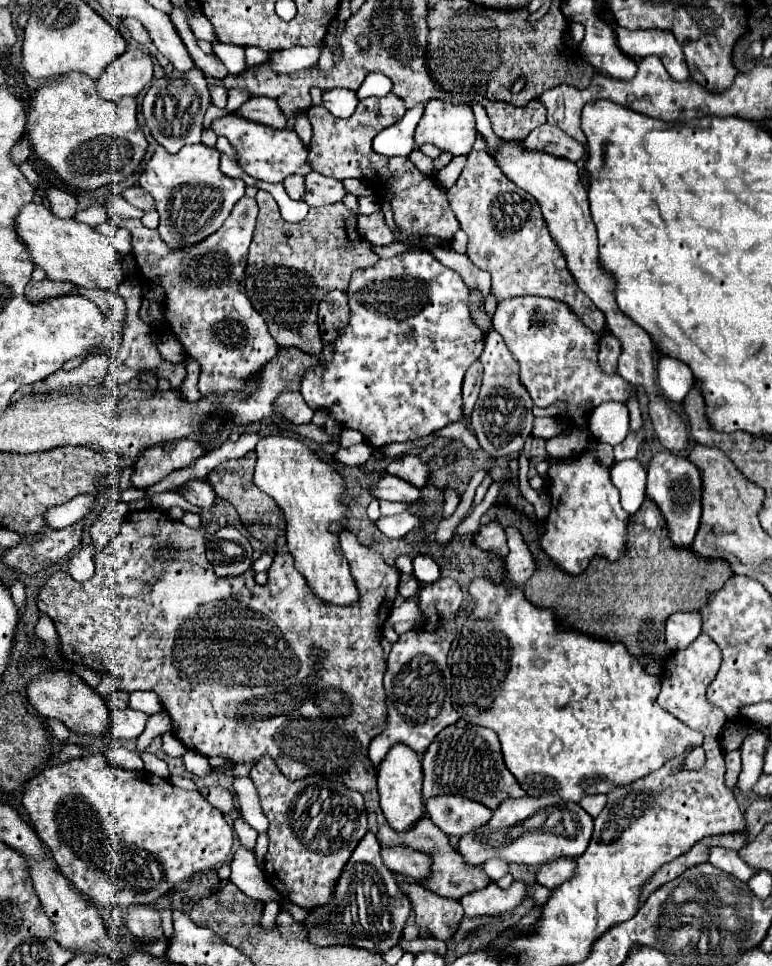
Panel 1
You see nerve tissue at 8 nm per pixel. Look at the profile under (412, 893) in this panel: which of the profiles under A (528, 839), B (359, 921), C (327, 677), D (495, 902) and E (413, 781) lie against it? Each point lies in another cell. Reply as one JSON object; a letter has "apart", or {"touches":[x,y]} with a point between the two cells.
{"A":"apart","B":{"touches":[407,898]},"C":{"touches":[436,893]},"D":{"touches":[461,906]},"E":"apart"}

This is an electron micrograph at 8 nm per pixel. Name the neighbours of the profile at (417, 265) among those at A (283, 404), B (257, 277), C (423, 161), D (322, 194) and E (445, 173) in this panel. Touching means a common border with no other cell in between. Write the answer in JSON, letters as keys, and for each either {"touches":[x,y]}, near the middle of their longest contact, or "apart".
{"A":{"touches":[305,401]},"B":{"touches":[360,270]},"C":"apart","D":"apart","E":"apart"}

